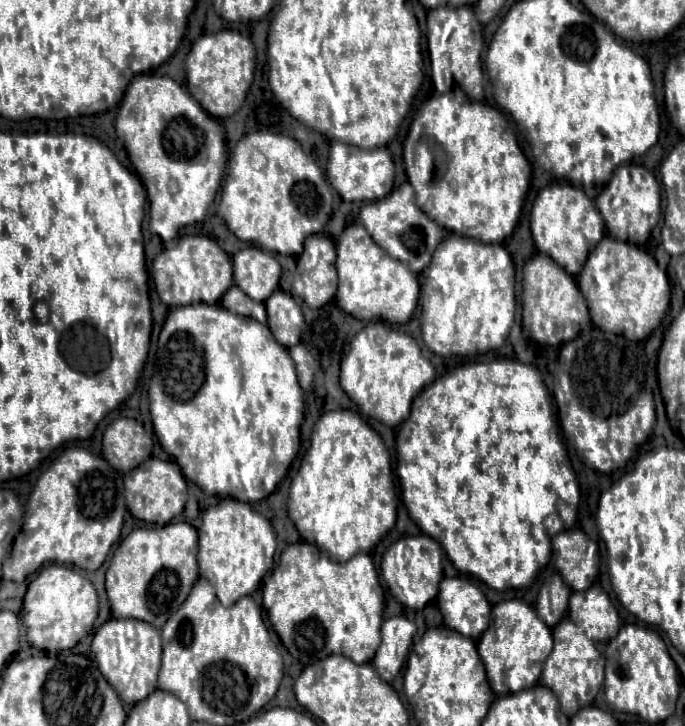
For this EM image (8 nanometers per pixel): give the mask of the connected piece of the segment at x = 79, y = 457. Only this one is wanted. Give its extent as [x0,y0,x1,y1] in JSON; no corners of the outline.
[3,448,125,582]

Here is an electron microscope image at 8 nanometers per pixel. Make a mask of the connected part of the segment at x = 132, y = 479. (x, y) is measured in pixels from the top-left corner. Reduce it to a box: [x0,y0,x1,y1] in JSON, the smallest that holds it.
[125,458,187,524]

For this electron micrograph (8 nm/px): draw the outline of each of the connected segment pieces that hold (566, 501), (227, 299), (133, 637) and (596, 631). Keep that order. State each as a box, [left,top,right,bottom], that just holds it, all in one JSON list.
[[397,359,580,590],[221,286,267,322],[91,618,161,704],[567,586,621,642]]

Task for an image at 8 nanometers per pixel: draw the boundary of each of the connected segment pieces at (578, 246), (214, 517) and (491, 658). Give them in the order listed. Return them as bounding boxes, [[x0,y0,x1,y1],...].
[[531,184,605,276],[197,498,277,606],[477,600,553,694]]

